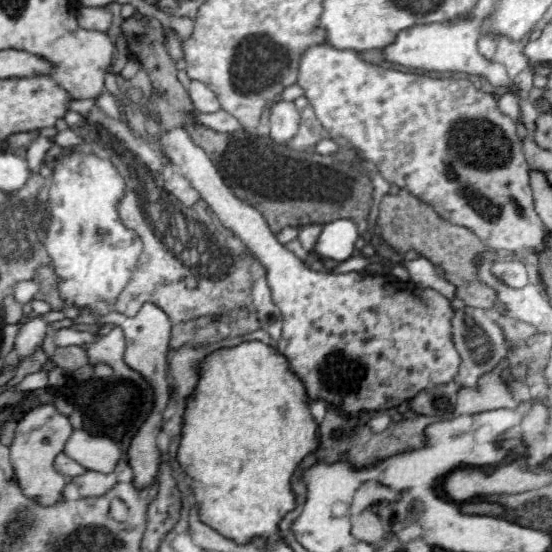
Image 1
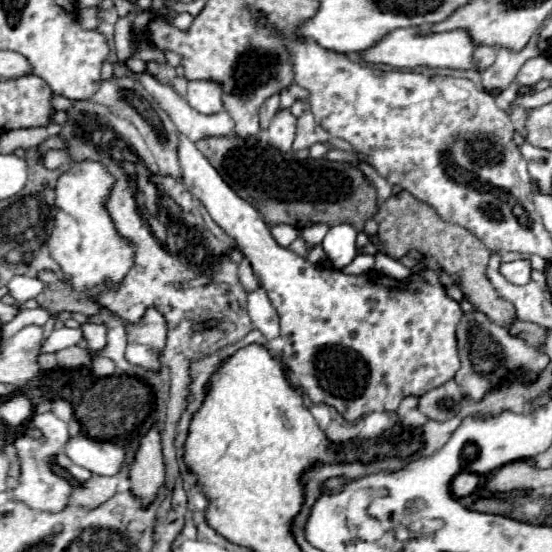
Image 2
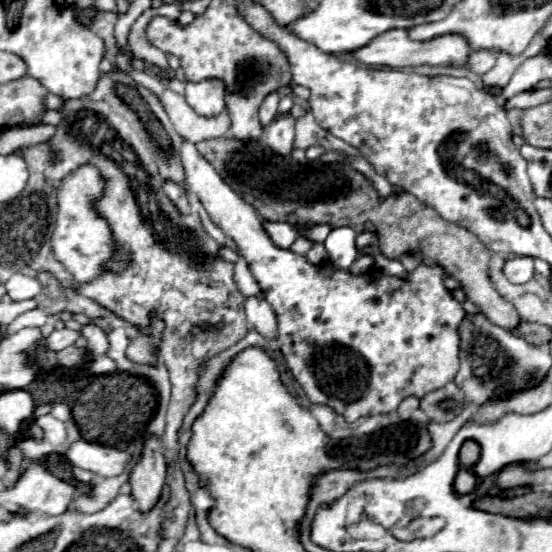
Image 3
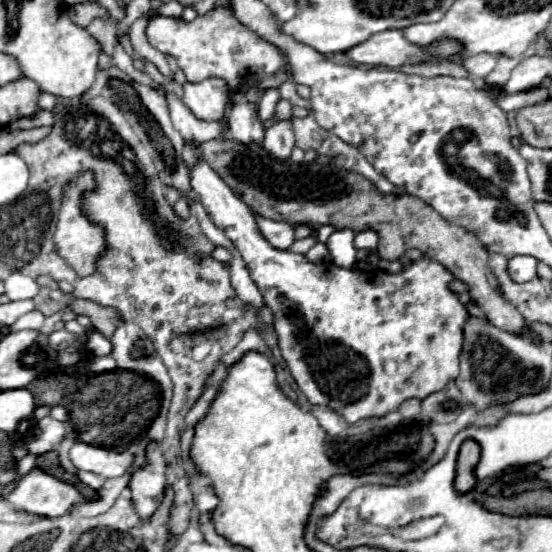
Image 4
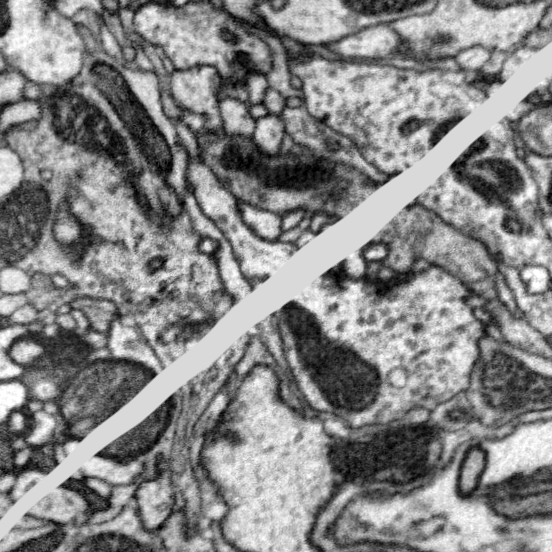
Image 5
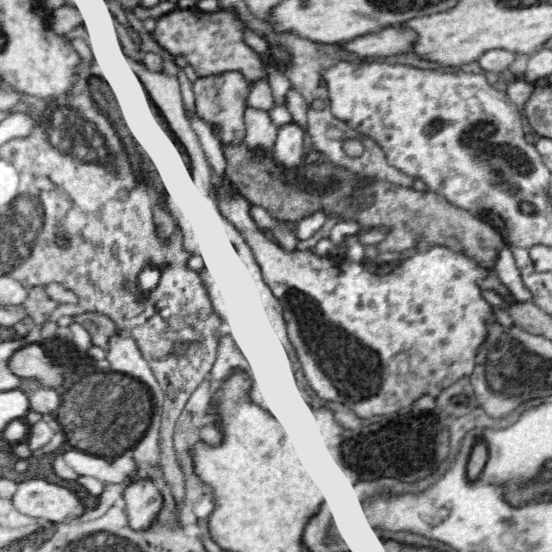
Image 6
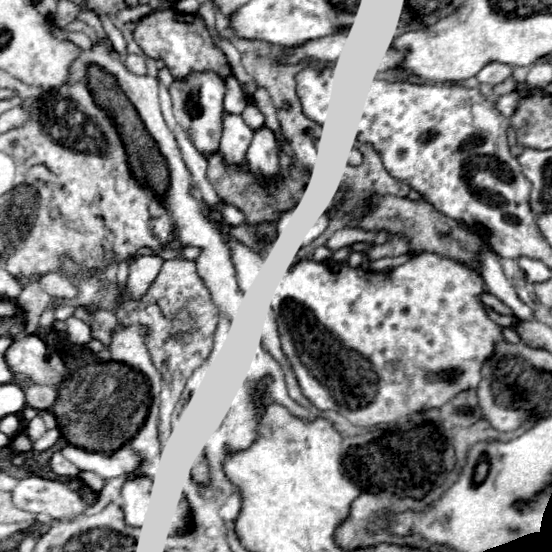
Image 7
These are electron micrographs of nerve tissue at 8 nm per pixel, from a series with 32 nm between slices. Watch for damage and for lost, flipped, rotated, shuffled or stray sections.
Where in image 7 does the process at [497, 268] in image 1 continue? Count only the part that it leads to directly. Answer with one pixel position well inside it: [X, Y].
[536, 271]

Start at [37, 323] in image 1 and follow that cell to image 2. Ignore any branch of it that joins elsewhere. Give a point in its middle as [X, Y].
[17, 364]

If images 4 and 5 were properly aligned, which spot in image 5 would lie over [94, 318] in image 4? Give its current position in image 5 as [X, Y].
[87, 310]

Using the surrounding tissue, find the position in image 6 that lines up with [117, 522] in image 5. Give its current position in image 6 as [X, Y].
[105, 519]

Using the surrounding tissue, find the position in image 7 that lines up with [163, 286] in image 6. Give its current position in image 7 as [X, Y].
[161, 274]

